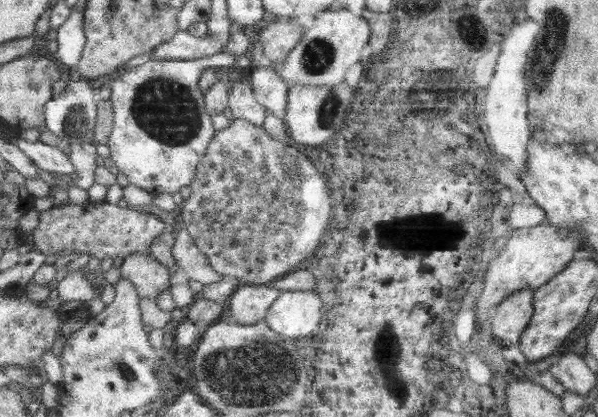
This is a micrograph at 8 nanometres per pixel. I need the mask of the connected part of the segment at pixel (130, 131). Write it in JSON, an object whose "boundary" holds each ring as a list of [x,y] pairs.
{"boundary":[[[221,51],[192,60],[151,59],[147,63],[129,68],[128,73],[109,81],[114,122],[107,145],[111,160],[130,183],[155,197],[161,193],[173,196],[196,180],[197,165],[205,156],[209,142],[216,132],[204,104],[204,94],[198,89],[200,74],[209,68],[237,66],[235,56],[238,55]]]}

